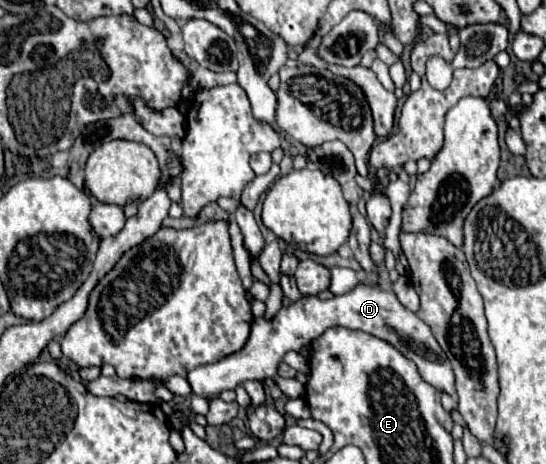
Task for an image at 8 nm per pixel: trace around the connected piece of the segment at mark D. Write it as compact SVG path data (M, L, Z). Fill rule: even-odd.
M359 283L353 291L327 299L327 301L305 295L289 303L289 307L281 307L281 311L273 319L265 319L265 317L255 319L251 325L249 341L245 343L241 351L227 355L225 359L217 363L193 369L187 375L187 381L197 395L203 395L209 399L211 395L219 395L225 389L235 389L247 379L257 379L257 381L273 379L277 375L277 365L281 363L287 351L301 351L313 339L317 339L325 329L337 327L337 325L347 327L347 329L359 329L359 331L365 331L379 339L389 341L405 357L417 363L419 375L429 385L439 387L439 391L445 391L449 395L455 395L455 379L453 379L451 363L447 355L441 351L441 347L437 345L429 325L423 323L413 311L405 309L395 297L395 293L383 291L381 287L367 285L367 283Z

